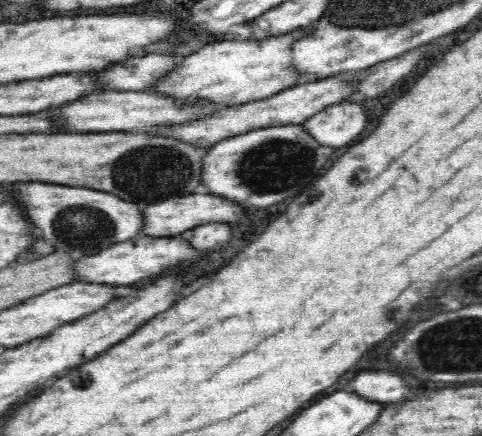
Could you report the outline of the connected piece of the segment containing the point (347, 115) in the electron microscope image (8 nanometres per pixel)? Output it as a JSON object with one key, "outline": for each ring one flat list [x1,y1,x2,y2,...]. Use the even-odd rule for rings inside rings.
{"outline":[[343,101,322,109,302,125,320,145,342,148,368,126,368,114,362,104]]}

